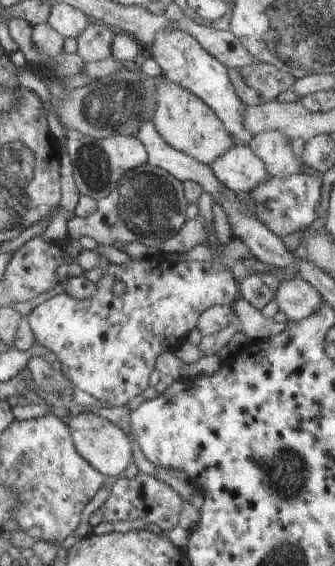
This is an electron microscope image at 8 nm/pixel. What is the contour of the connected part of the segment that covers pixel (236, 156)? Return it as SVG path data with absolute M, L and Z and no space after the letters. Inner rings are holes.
M233 145L209 167L218 182L236 194L253 190L267 178L263 163L248 146Z

